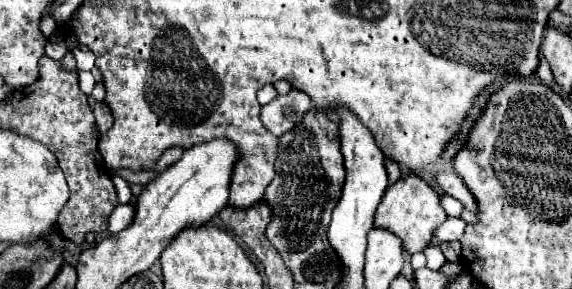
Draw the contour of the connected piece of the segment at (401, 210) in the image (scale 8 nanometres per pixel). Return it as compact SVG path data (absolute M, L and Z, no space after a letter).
M407 174L387 188L387 192L385 192L377 212L375 212L375 224L373 226L395 232L403 242L403 250L407 254L415 254L415 252L423 252L423 248L431 240L431 232L439 224L443 224L445 218L447 218L447 214L441 208L439 192L435 192L431 186L427 186L421 178Z

